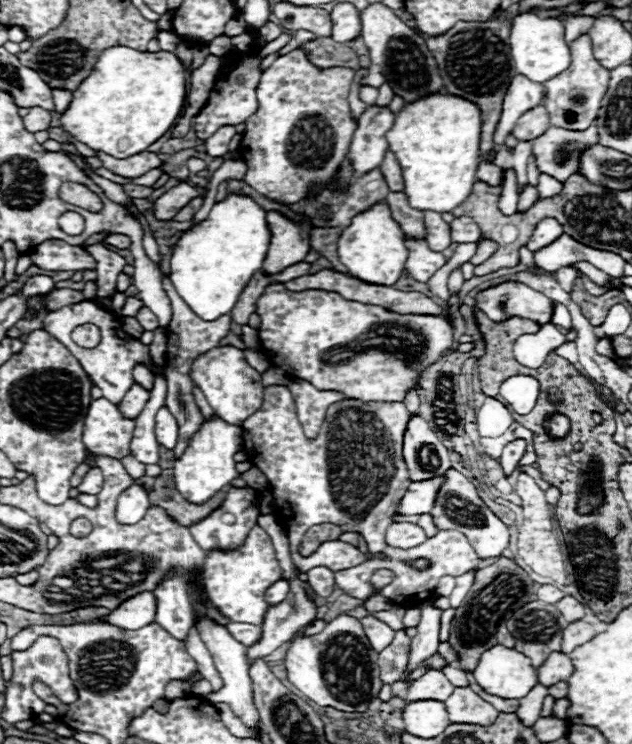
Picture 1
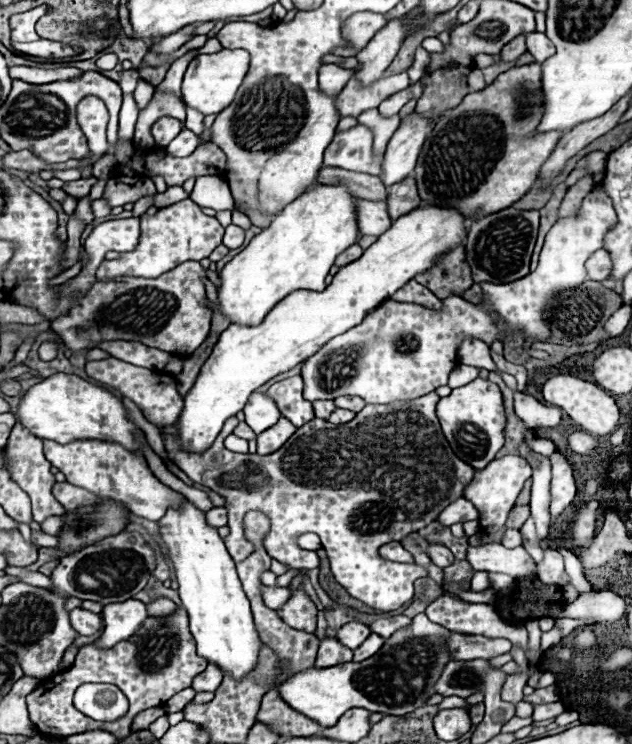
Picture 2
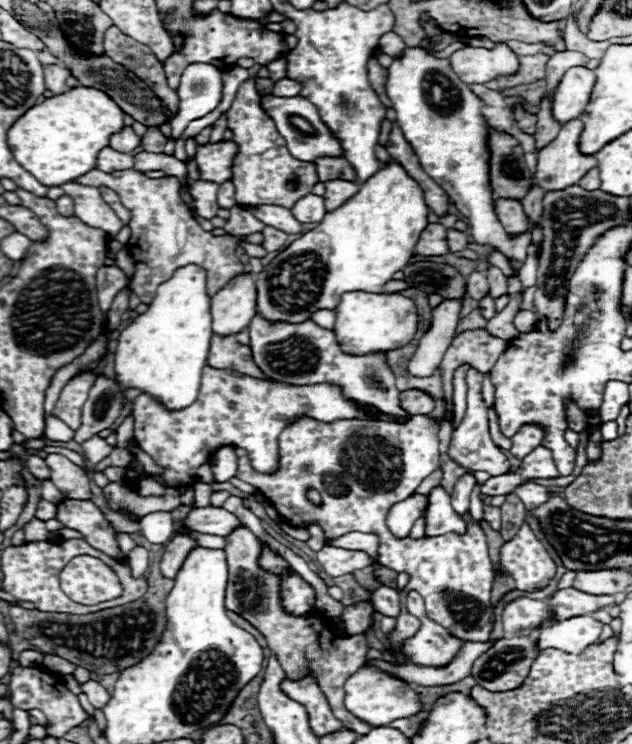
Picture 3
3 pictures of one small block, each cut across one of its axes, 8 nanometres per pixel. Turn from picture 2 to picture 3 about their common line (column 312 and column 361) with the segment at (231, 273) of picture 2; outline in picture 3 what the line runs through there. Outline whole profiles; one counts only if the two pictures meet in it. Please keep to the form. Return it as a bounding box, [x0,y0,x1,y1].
[254,160,430,324]

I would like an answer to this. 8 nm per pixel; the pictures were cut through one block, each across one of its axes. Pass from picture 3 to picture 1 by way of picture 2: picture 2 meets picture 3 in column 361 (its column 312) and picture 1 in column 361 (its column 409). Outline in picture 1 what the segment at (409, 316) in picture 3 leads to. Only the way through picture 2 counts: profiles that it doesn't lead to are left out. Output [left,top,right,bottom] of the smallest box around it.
[338,204,408,286]

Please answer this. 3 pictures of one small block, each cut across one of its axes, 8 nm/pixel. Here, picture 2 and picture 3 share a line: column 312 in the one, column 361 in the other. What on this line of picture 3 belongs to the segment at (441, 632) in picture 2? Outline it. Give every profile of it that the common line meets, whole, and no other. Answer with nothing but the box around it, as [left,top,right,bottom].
[344,668,422,728]

